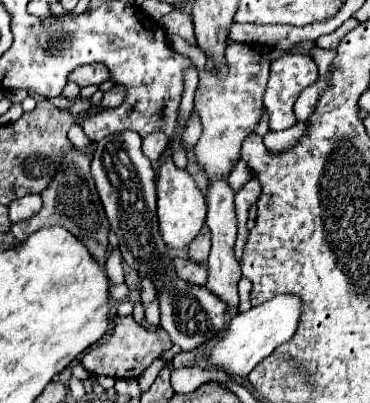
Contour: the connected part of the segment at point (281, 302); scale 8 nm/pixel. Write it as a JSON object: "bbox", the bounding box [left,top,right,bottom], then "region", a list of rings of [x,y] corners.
{"bbox":[210,294,302,376],"region":[[[278,294],[276,298],[264,302],[256,308],[250,308],[248,312],[240,312],[236,316],[232,316],[232,320],[228,322],[226,330],[222,332],[220,342],[216,344],[210,358],[214,364],[224,366],[224,370],[228,370],[236,376],[246,376],[246,374],[250,374],[250,370],[256,364],[260,364],[278,346],[286,344],[294,336],[300,316],[302,316],[300,298],[296,298],[292,294]]]}

